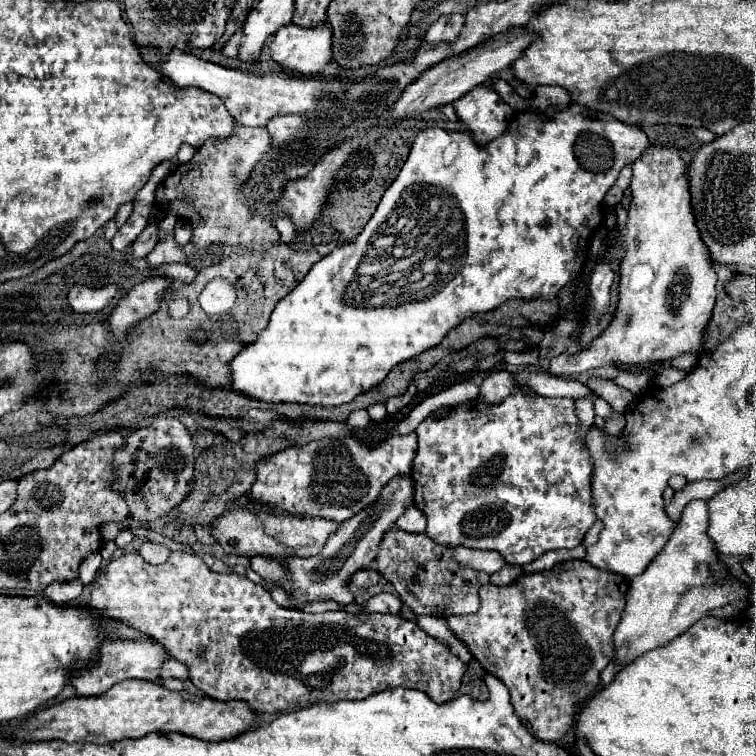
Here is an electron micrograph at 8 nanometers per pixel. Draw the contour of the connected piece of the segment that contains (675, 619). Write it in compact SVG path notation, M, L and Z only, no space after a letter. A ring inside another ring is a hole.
M692 500L682 512L680 524L672 532L662 552L648 564L648 568L632 578L626 610L614 632L616 660L626 666L640 654L666 646L670 640L686 632L694 622L716 614L718 608L728 604L728 616L748 606L748 588L736 576L718 580L710 572L710 564L716 562L712 540L708 540L708 508L704 500ZM744 600L744 602L742 602Z

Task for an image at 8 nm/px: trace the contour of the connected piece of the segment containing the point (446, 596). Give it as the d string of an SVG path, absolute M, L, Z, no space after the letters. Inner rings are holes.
M390 528L384 532L376 554L376 564L378 572L394 586L396 594L414 614L440 618L450 614L472 614L480 608L480 586L490 582L486 572L460 564L446 546L432 542L426 534L412 534L400 528Z

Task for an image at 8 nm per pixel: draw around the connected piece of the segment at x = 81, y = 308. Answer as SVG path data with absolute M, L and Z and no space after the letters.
M74 286L68 294L70 306L76 312L98 312L114 298L114 288L88 288L88 286Z

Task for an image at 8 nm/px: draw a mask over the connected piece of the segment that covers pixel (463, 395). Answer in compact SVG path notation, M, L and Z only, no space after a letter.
M464 380L464 382L456 382L432 396L428 396L426 400L422 400L418 406L414 406L414 410L398 424L396 432L414 432L418 428L418 424L430 416L436 408L440 406L458 406L458 404L464 404L468 400L474 400L476 396L480 394L480 386L470 382L470 380Z

